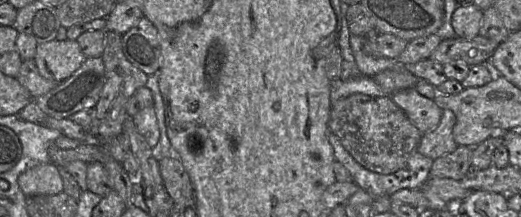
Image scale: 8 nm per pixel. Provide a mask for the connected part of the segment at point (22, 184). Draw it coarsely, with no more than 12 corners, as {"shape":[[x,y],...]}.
{"shape":[[40,164],[23,172],[26,197],[63,191],[58,166]]}

